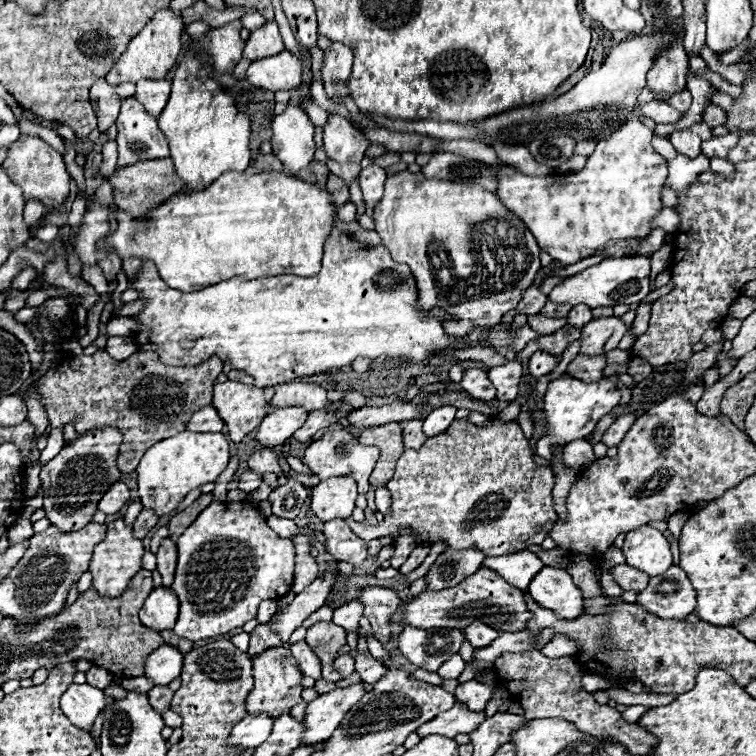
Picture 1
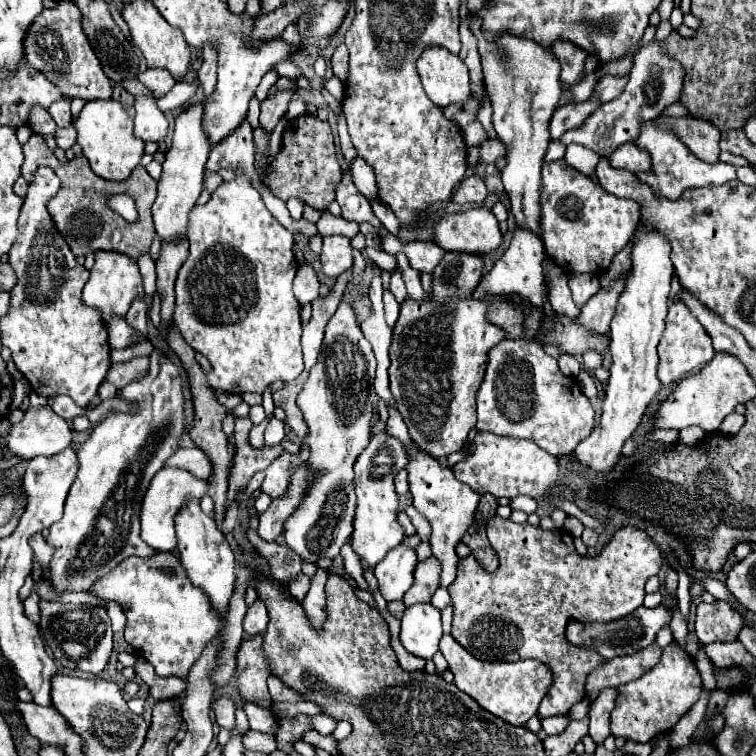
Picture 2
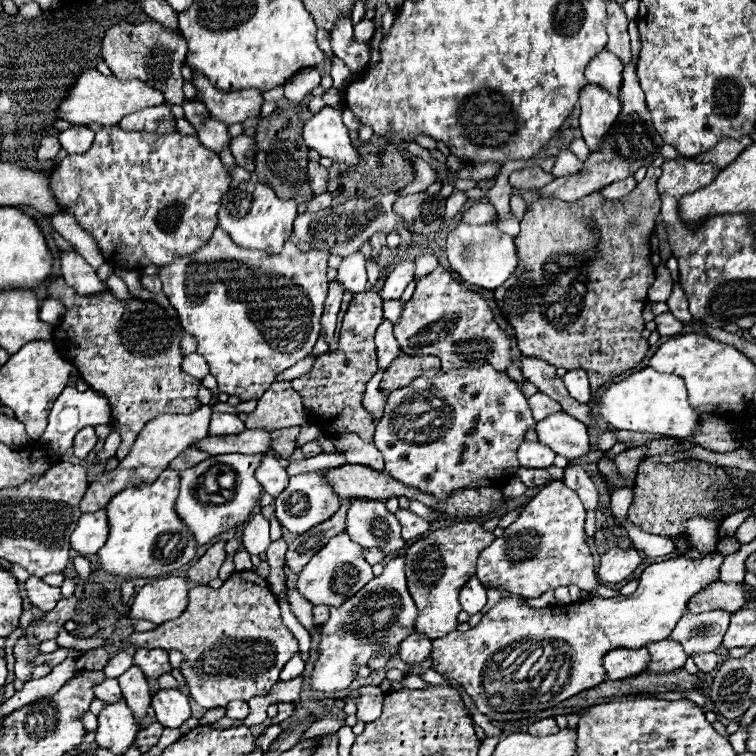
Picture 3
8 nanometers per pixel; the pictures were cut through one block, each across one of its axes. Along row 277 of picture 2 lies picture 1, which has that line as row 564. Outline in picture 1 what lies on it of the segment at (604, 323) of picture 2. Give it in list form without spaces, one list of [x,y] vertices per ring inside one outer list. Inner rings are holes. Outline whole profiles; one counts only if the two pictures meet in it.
[[[620,564],[620,566],[614,566],[610,568],[610,574],[614,576],[614,580],[618,582],[618,586],[622,590],[644,590],[648,586],[648,580],[650,576],[642,574],[640,570],[634,570],[632,566],[626,566],[626,564]]]

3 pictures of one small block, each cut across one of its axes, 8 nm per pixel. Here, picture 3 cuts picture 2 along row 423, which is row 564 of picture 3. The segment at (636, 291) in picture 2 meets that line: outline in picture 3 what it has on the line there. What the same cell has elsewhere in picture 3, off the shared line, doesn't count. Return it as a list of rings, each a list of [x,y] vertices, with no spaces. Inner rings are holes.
[[[612,548],[612,550],[604,552],[600,558],[598,578],[602,582],[610,582],[610,584],[622,582],[640,566],[640,562],[642,562],[642,556],[638,554],[638,550],[634,550],[634,548],[628,548],[628,550]]]

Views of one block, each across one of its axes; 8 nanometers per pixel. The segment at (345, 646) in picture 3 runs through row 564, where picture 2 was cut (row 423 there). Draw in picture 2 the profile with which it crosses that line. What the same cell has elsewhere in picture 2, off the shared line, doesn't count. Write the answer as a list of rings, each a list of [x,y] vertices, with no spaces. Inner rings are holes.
[[[392,406],[388,408],[388,420],[386,420],[386,434],[394,436],[396,440],[402,440],[402,444],[406,444],[406,452],[410,452],[410,460],[408,460],[408,480],[410,480],[410,492],[414,498],[414,508],[430,522],[432,526],[432,534],[430,534],[430,548],[432,548],[432,556],[442,564],[442,572],[440,572],[440,586],[450,586],[456,578],[456,566],[458,566],[458,556],[454,552],[456,544],[460,542],[462,534],[470,528],[470,524],[474,524],[474,516],[476,516],[476,508],[478,508],[478,500],[480,494],[474,492],[472,488],[468,488],[466,484],[462,484],[460,480],[454,478],[452,470],[442,466],[436,458],[432,458],[430,454],[426,456],[426,452],[418,450],[414,446],[414,442],[408,436],[408,428],[400,416],[400,412]]]

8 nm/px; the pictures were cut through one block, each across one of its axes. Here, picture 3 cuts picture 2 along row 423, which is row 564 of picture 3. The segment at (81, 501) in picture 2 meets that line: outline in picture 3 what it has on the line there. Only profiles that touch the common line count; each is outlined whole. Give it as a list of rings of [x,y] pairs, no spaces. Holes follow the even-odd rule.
[[[166,470],[152,484],[138,484],[138,486],[126,488],[108,502],[106,512],[108,512],[108,522],[110,522],[110,534],[108,534],[106,546],[102,546],[102,550],[98,552],[98,564],[106,572],[130,576],[130,578],[152,578],[152,576],[162,576],[172,570],[178,570],[194,558],[196,538],[186,528],[186,524],[178,518],[176,508],[174,508],[176,498],[178,498],[178,488],[180,488],[180,472]]]

